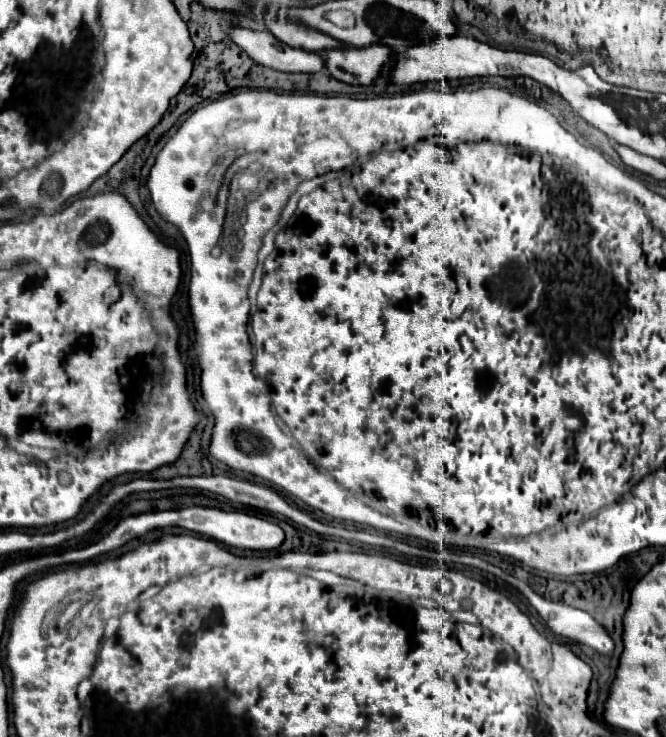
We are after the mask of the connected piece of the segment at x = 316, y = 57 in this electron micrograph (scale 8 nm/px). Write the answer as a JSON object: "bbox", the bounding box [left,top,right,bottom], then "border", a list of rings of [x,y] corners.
{"bbox":[230,28,324,74],"border":[[[232,28],[230,38],[256,62],[280,72],[314,74],[324,70],[324,58],[320,54],[308,54],[280,42],[270,32],[256,32],[248,28]]]}

